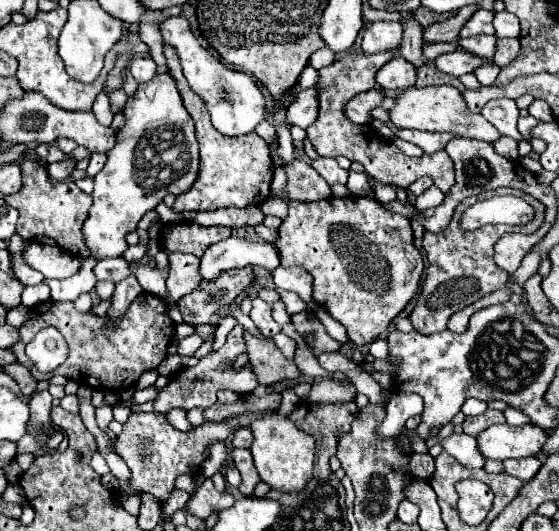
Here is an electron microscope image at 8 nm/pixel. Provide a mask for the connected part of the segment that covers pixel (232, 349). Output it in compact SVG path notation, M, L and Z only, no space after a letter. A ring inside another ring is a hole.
M237 324L229 334L225 344L207 354L205 358L199 360L197 366L193 368L183 368L181 372L177 372L171 382L159 392L159 396L155 400L147 401L143 404L133 404L132 412L161 412L167 414L171 408L183 408L183 410L191 410L191 408L209 408L217 402L217 392L219 390L233 390L239 396L245 396L249 392L253 392L259 382L257 382L257 374L251 368L251 362L247 362L245 366L241 366L239 370L235 370L235 362L239 358L239 354L245 352L245 342L243 342L243 326ZM223 366L223 368L221 368Z

